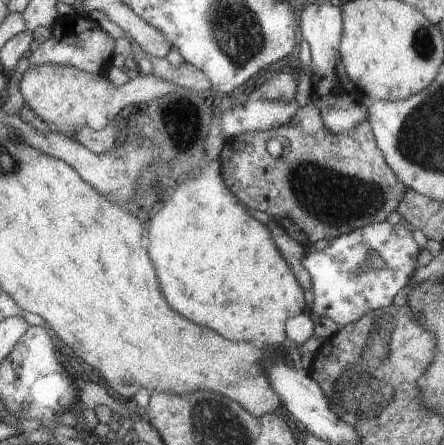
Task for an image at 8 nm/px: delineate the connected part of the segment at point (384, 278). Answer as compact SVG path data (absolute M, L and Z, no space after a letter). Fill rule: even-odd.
M386 220L382 222L374 221L345 235L337 236L328 242L324 250L306 250L302 266L311 274L313 294L315 296L309 313L310 318L316 322L320 316L328 316L342 328L346 324L358 320L367 312L392 307L392 300L394 300L398 290L402 290L404 286L409 285L412 278L414 278L414 272L420 268L418 263L420 251L421 248L413 237L413 230L405 222L402 221L393 225ZM371 251L376 252L383 259L386 268L362 271L363 263L369 257Z

